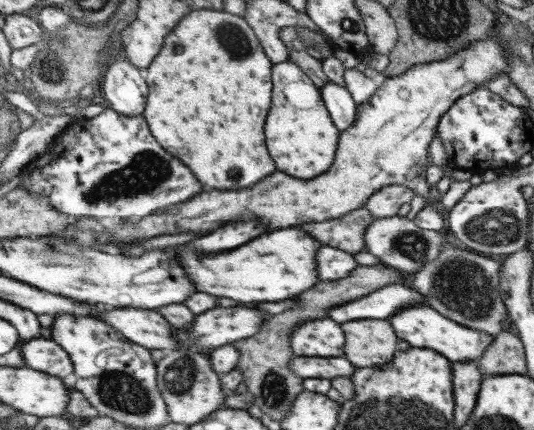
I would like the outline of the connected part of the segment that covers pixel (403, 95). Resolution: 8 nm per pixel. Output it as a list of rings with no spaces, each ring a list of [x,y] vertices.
[[[497,33],[491,38],[484,39],[483,42],[472,42],[466,49],[456,52],[445,60],[418,64],[402,75],[380,79],[380,89],[374,93],[374,97],[370,101],[357,104],[354,123],[346,131],[341,132],[338,157],[335,159],[336,167],[332,167],[332,171],[327,171],[328,175],[320,175],[312,181],[294,179],[286,173],[276,173],[276,175],[270,175],[268,179],[264,179],[264,183],[258,183],[256,187],[246,187],[240,191],[212,191],[212,195],[206,193],[205,190],[187,202],[170,206],[156,214],[149,215],[147,218],[140,218],[139,221],[128,220],[125,223],[122,221],[111,223],[114,232],[105,230],[102,233],[96,233],[87,228],[80,228],[71,222],[60,233],[46,236],[76,240],[84,247],[108,249],[110,244],[125,246],[134,242],[143,242],[159,235],[214,231],[220,225],[224,225],[226,221],[266,221],[270,225],[270,229],[279,230],[342,217],[351,211],[365,207],[367,199],[371,195],[391,185],[405,185],[413,189],[416,195],[426,197],[428,199],[426,204],[438,204],[435,190],[426,181],[426,169],[431,165],[430,143],[438,134],[440,120],[444,114],[451,110],[456,99],[463,98],[464,95],[476,90],[497,73],[506,73],[507,67],[508,55],[504,49],[504,41]]]

